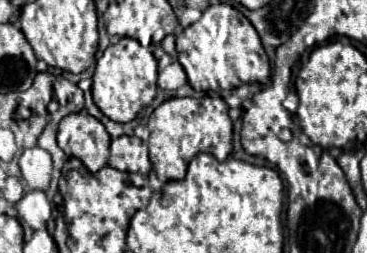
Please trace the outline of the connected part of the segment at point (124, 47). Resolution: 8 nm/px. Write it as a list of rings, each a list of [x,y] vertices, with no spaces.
[[[123,37],[119,43],[109,45],[97,61],[91,85],[94,103],[111,121],[129,123],[155,99],[157,78],[158,61],[150,49],[141,47],[135,39]]]

